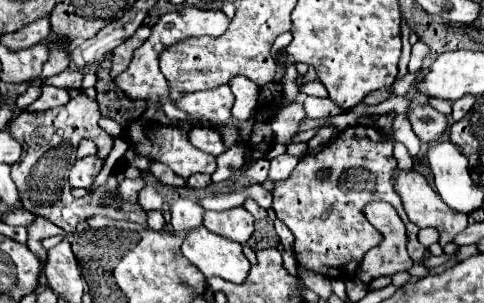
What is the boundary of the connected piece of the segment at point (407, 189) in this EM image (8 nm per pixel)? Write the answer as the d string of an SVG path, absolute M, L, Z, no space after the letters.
M397 170L395 172L395 190L397 194L401 196L403 200L403 206L405 206L405 212L409 216L409 220L419 226L419 228L427 228L427 226L433 226L437 228L439 232L439 246L443 248L445 244L449 244L453 240L453 236L457 236L459 232L463 232L467 228L467 218L465 214L459 214L459 212L453 212L445 206L445 202L441 200L441 196L437 196L437 192L427 184L425 176L419 174L419 172L403 172L403 170Z

